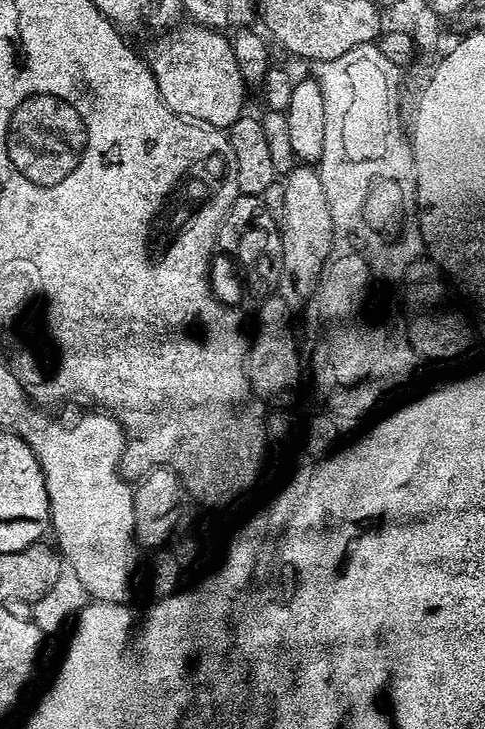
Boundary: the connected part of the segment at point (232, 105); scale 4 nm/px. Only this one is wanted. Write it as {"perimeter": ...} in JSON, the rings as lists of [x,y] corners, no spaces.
{"perimeter":[[[181,23],[165,31],[153,46],[150,67],[156,75],[160,97],[171,112],[227,130],[245,111],[246,85],[232,53],[231,39],[224,35],[223,31],[205,28],[203,24]]]}

